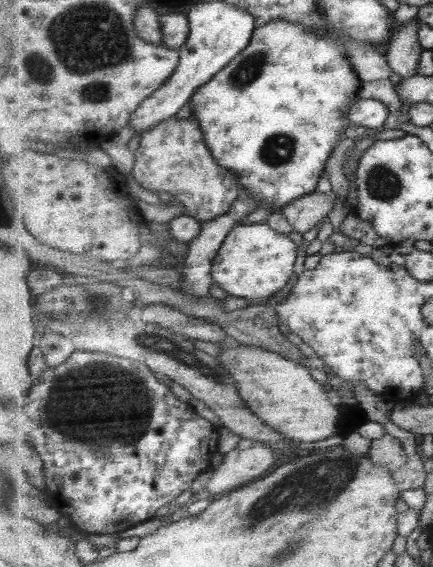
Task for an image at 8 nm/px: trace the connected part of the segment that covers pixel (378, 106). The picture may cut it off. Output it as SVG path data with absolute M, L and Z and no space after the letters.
M361 99L349 110L351 125L359 126L362 129L381 128L387 124L391 116L389 106L375 99Z

